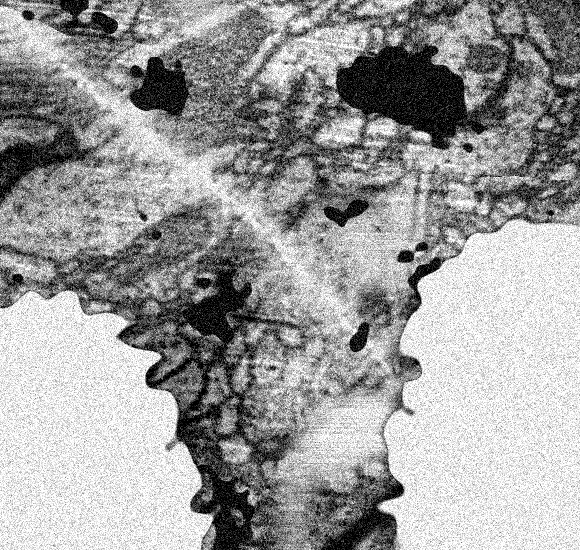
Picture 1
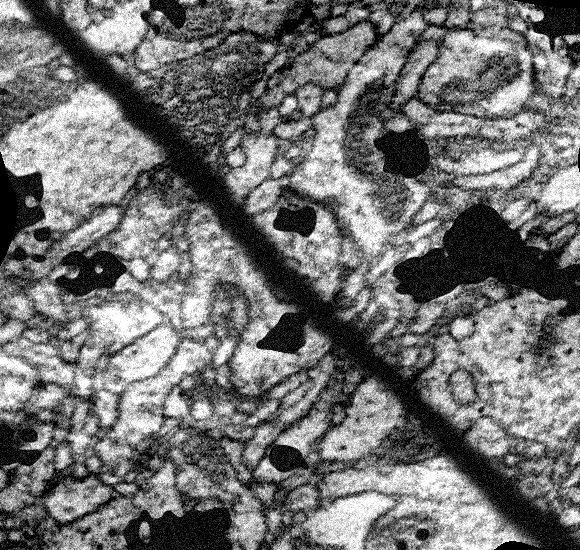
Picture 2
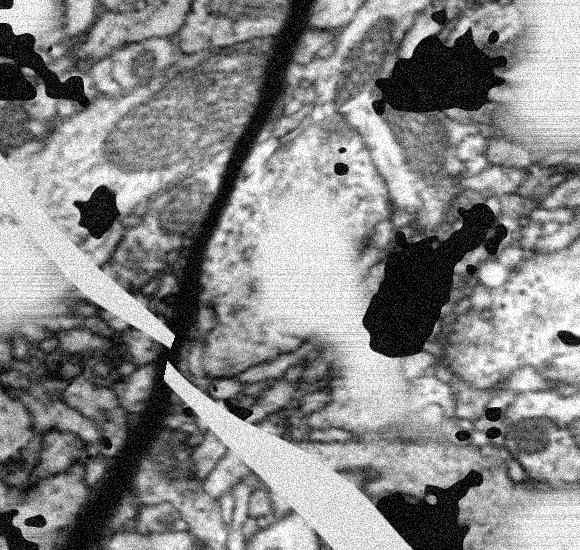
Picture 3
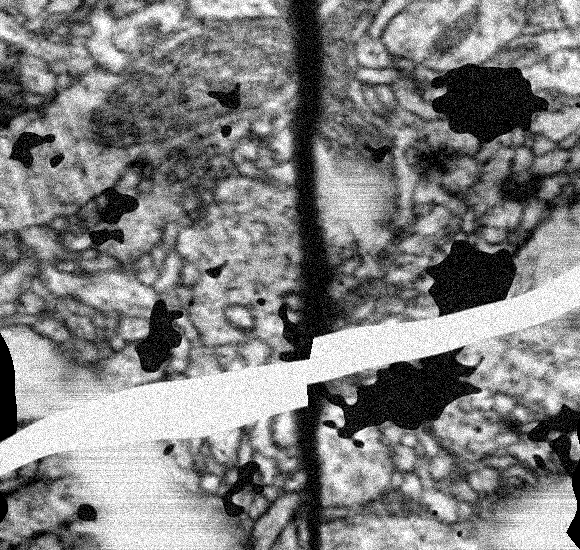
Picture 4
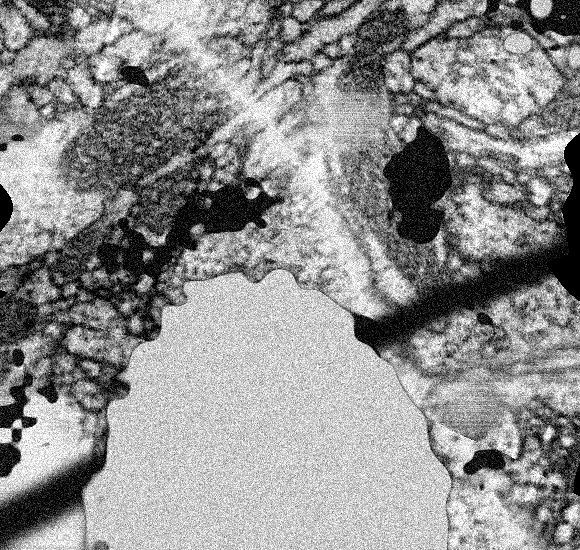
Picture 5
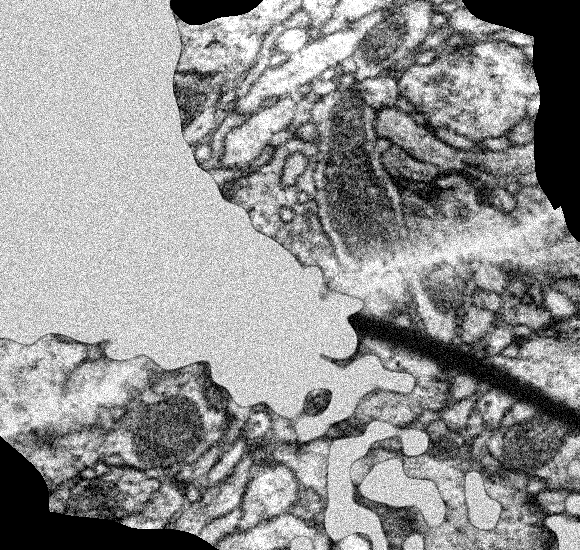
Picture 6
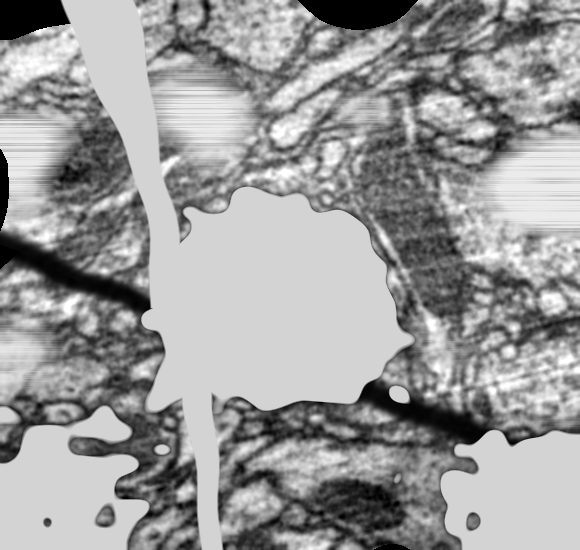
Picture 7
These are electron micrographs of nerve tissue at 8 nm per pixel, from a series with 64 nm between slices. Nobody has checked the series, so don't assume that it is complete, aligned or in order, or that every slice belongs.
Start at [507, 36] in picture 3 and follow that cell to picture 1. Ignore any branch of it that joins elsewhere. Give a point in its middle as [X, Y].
[465, 63]

